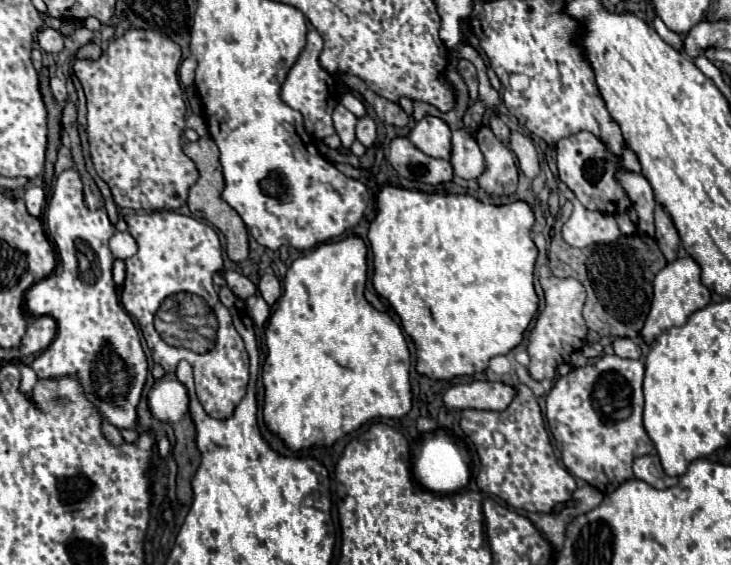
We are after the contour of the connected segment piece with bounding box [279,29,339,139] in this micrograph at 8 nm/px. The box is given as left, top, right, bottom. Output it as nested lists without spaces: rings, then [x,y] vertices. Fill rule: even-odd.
[[[311,29],[311,31],[307,33],[307,45],[305,45],[305,49],[301,51],[299,59],[295,61],[295,65],[289,69],[287,79],[285,79],[285,83],[281,85],[281,93],[279,93],[281,99],[283,99],[289,107],[301,111],[303,121],[305,121],[305,131],[307,131],[311,137],[315,137],[315,139],[323,139],[323,137],[335,133],[333,121],[331,121],[331,113],[333,113],[335,105],[339,103],[337,85],[335,85],[333,77],[331,77],[331,75],[321,67],[321,63],[319,63],[319,53],[321,53],[321,49],[323,49],[323,39],[321,39],[321,35],[319,35],[315,29]]]

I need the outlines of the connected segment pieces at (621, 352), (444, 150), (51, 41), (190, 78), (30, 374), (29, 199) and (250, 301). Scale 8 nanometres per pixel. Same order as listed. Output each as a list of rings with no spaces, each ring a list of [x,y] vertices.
[[[627,337],[615,339],[615,341],[613,341],[613,349],[615,349],[615,355],[619,355],[619,357],[641,359],[641,347],[639,347],[635,341],[627,339]]]
[[[437,117],[421,119],[411,129],[409,141],[429,157],[451,157],[451,129]]]
[[[45,27],[37,33],[37,43],[47,53],[59,53],[63,51],[63,35],[51,27]]]
[[[193,57],[185,59],[181,63],[181,71],[179,71],[179,79],[181,79],[181,84],[183,86],[189,86],[191,83],[194,83],[195,70],[197,67],[197,61]]]
[[[21,365],[21,385],[19,385],[19,391],[31,399],[31,393],[33,393],[33,387],[37,383],[37,375],[35,371],[31,371],[29,365]]]
[[[29,185],[23,193],[23,201],[27,203],[27,209],[31,211],[31,215],[41,217],[43,209],[45,209],[45,193],[41,187],[37,185]]]
[[[257,294],[251,296],[246,300],[247,313],[253,319],[253,323],[257,327],[262,328],[265,325],[265,321],[269,319],[269,305],[264,301],[264,299]]]

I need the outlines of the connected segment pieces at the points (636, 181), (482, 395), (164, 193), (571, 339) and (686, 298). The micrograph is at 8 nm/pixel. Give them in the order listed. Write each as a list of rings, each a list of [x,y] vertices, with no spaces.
[[[619,169],[615,173],[615,179],[619,185],[625,189],[627,197],[633,203],[633,209],[637,213],[637,229],[639,233],[645,235],[655,235],[655,225],[653,225],[653,209],[655,209],[655,199],[653,199],[653,189],[647,183],[645,177],[633,171]]]
[[[471,381],[465,385],[453,385],[443,395],[443,405],[447,411],[461,409],[491,409],[503,411],[515,397],[515,389],[505,383],[489,381]]]
[[[129,29],[125,35],[113,39],[107,47],[107,51],[101,55],[101,59],[97,61],[75,61],[73,69],[75,69],[75,75],[79,77],[83,89],[85,89],[85,95],[87,95],[87,137],[89,137],[89,145],[91,145],[91,157],[93,157],[93,165],[95,165],[95,171],[99,173],[99,177],[109,185],[111,193],[113,193],[113,199],[117,203],[117,207],[127,207],[127,209],[145,209],[145,211],[161,211],[161,209],[179,209],[187,203],[187,193],[189,189],[195,185],[195,181],[199,179],[199,171],[195,167],[195,163],[183,153],[183,143],[181,143],[181,137],[183,137],[183,129],[187,127],[185,123],[185,101],[183,101],[183,91],[181,91],[181,85],[179,85],[179,79],[177,79],[177,69],[179,69],[179,63],[181,63],[181,49],[177,43],[173,43],[171,39],[163,37],[161,33],[155,33],[155,31],[145,31],[145,29]]]
[[[541,277],[541,287],[545,293],[545,309],[539,313],[535,327],[529,333],[527,353],[531,357],[531,363],[527,365],[529,375],[535,381],[543,379],[555,379],[557,371],[555,367],[559,363],[567,363],[569,355],[573,351],[579,351],[585,343],[587,327],[583,321],[583,303],[585,303],[585,287],[577,279],[559,279],[559,277]]]
[[[691,257],[677,259],[675,263],[669,263],[663,271],[657,273],[657,277],[653,281],[653,291],[655,293],[653,293],[651,311],[649,311],[649,315],[645,319],[643,329],[641,329],[643,343],[651,345],[665,329],[675,327],[675,325],[683,325],[689,319],[691,313],[695,313],[697,309],[703,309],[709,303],[711,293],[701,283],[699,275],[701,275],[701,269],[699,269],[699,265]]]

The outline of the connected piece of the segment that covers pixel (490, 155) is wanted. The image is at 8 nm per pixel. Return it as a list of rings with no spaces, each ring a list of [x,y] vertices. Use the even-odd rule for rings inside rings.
[[[481,127],[475,133],[475,141],[479,143],[487,161],[487,171],[479,177],[479,187],[487,195],[511,197],[517,189],[517,165],[513,153],[509,147],[499,143],[489,127]]]

